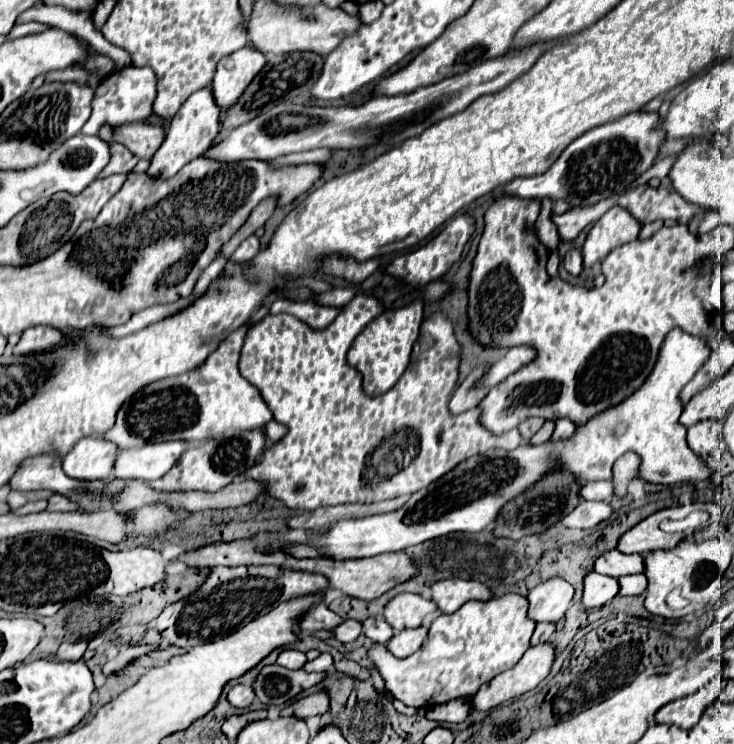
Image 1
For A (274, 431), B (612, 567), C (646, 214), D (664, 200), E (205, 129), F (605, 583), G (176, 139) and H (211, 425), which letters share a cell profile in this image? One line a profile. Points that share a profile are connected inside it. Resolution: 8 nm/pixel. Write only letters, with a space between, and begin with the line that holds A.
A
B
C D
E G
F
H

